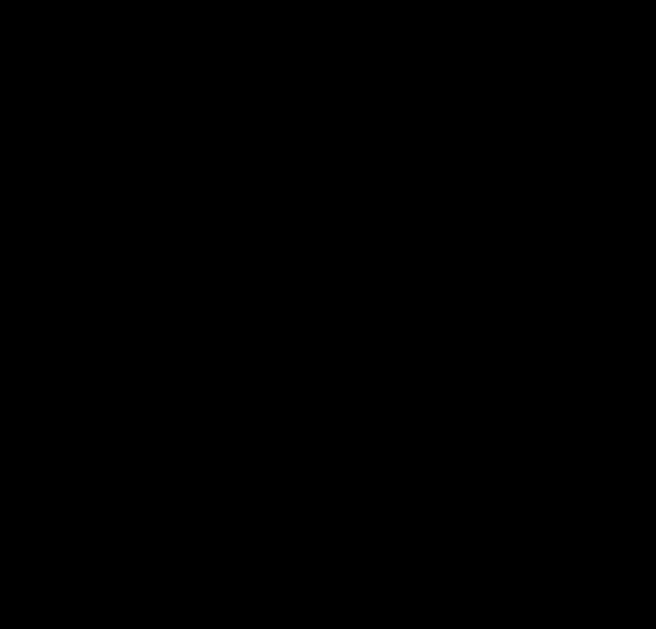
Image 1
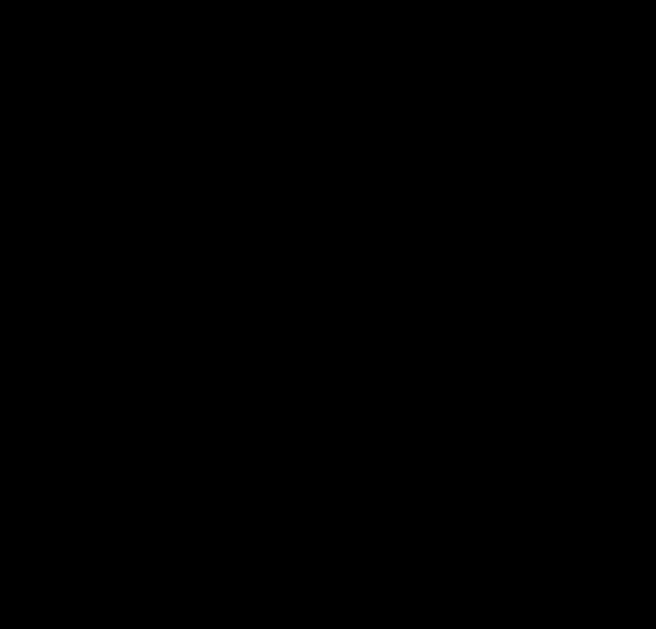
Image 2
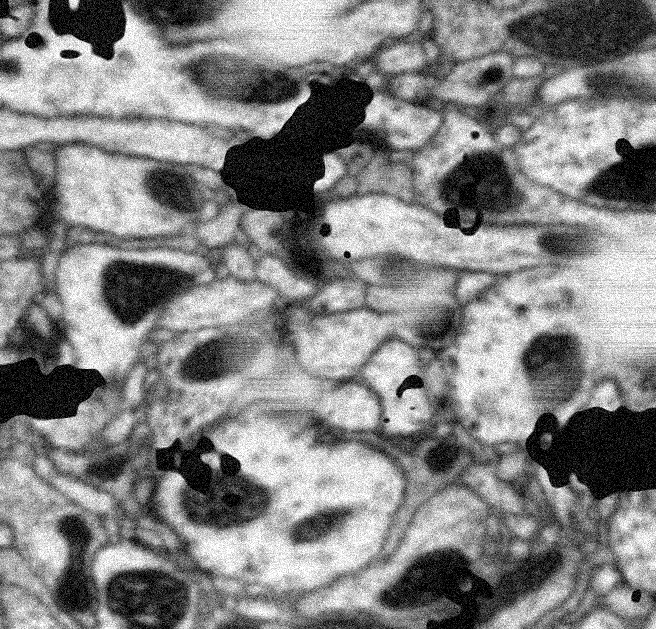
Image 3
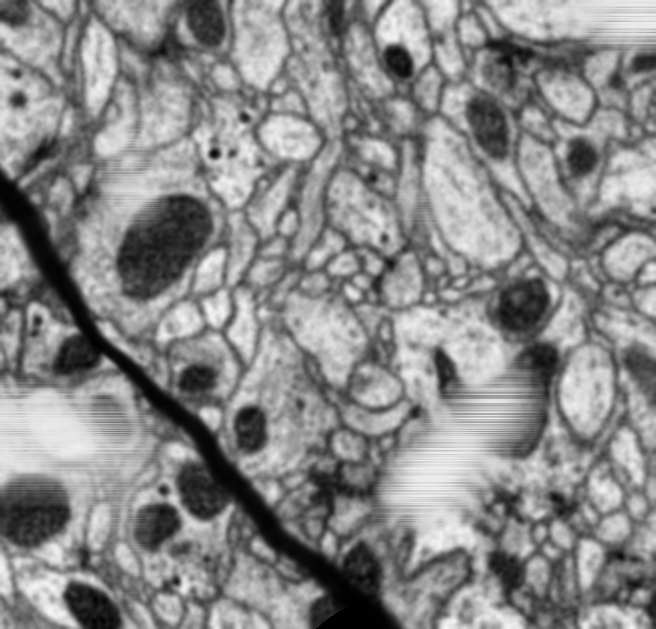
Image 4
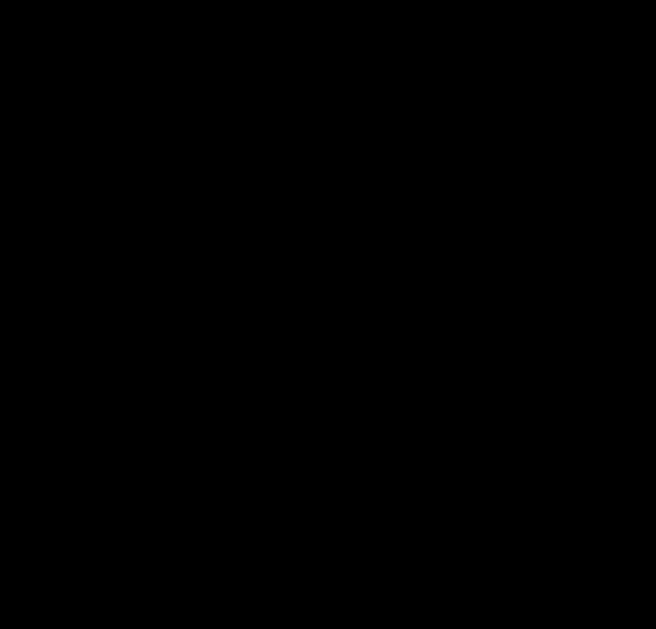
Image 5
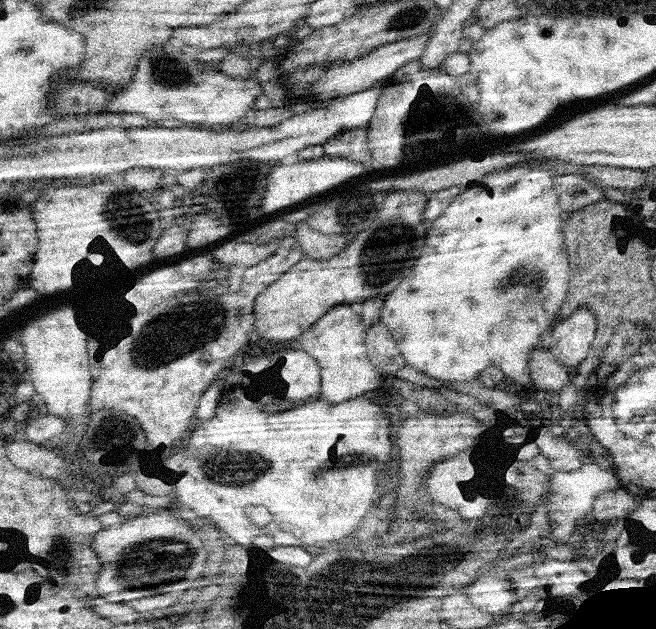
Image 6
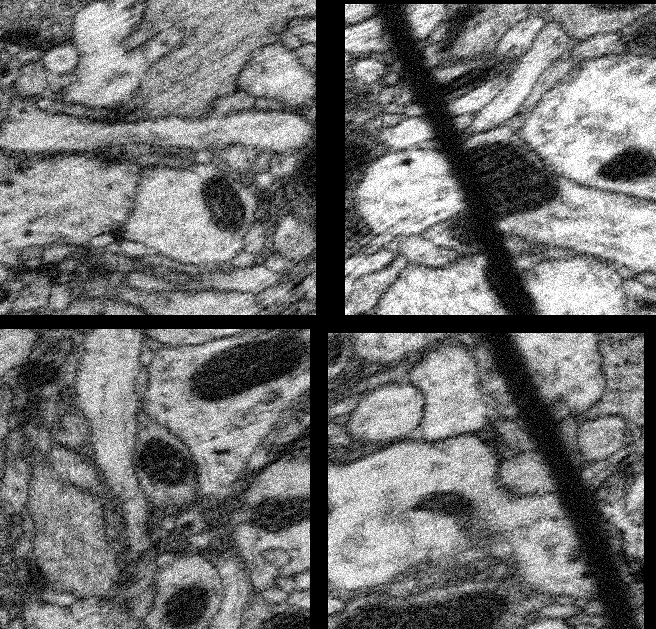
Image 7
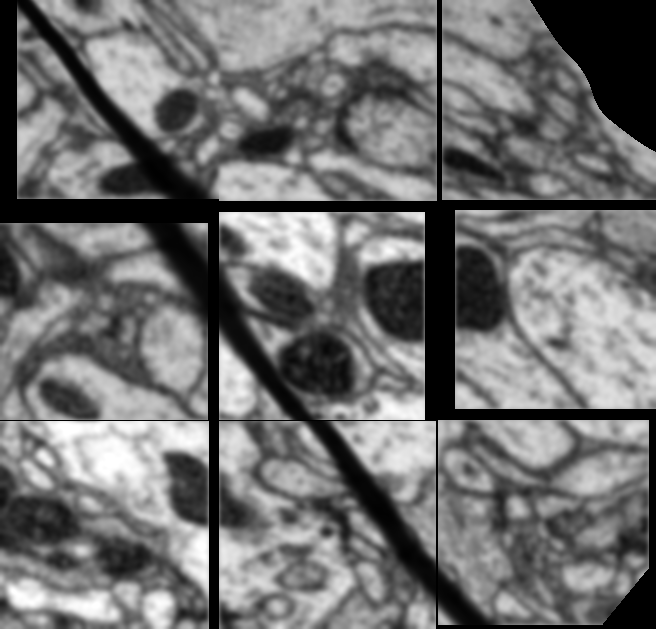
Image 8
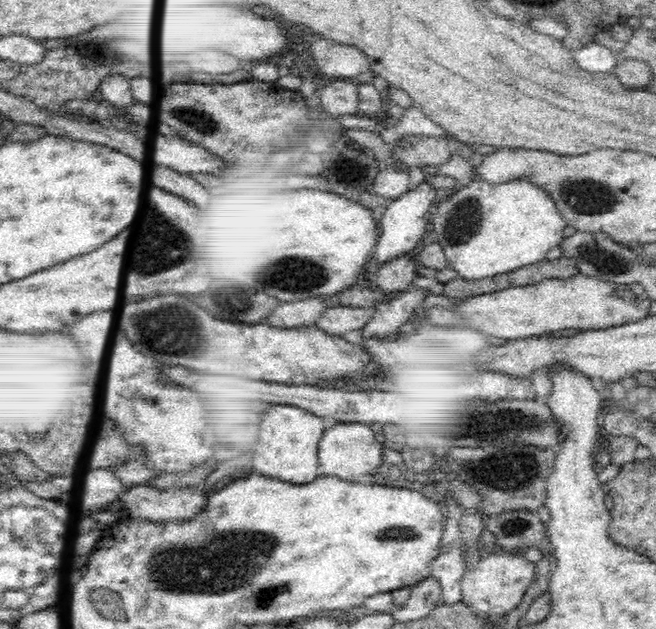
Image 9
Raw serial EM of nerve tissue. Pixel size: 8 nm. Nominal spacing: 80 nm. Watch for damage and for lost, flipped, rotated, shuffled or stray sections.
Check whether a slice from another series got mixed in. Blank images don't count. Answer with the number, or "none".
4

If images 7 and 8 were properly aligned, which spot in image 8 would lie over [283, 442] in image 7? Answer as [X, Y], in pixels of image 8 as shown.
[99, 310]

